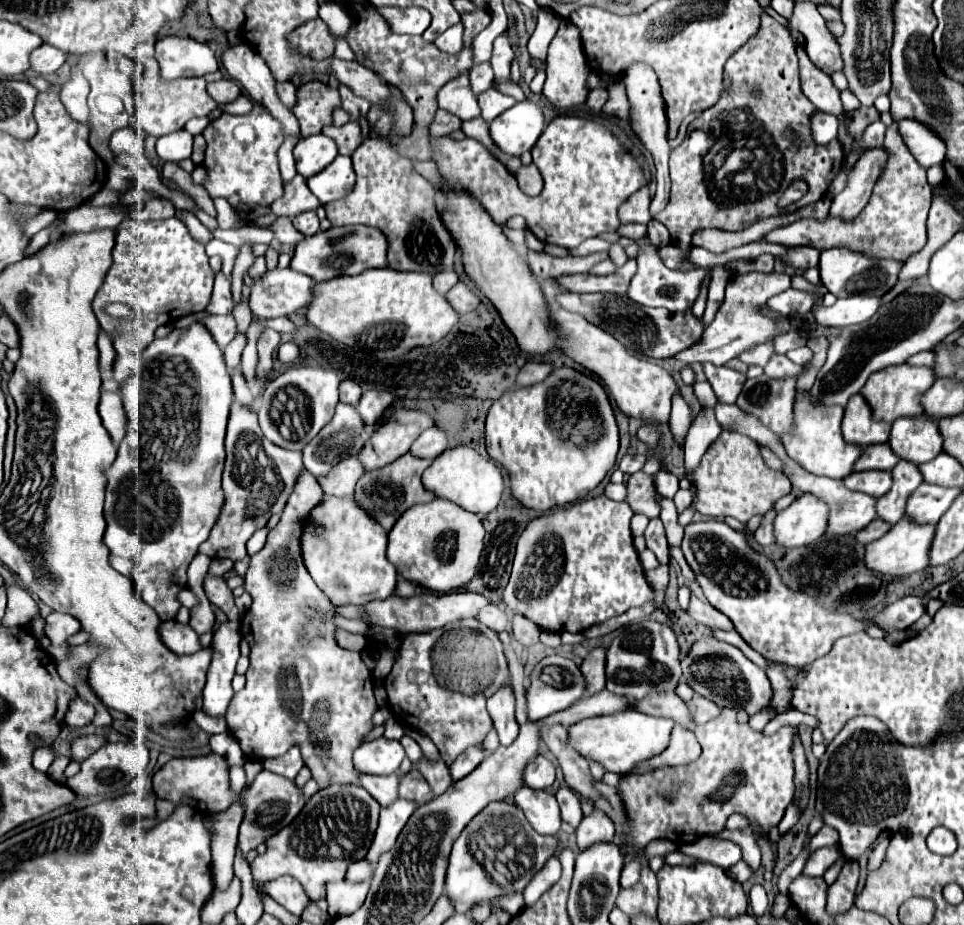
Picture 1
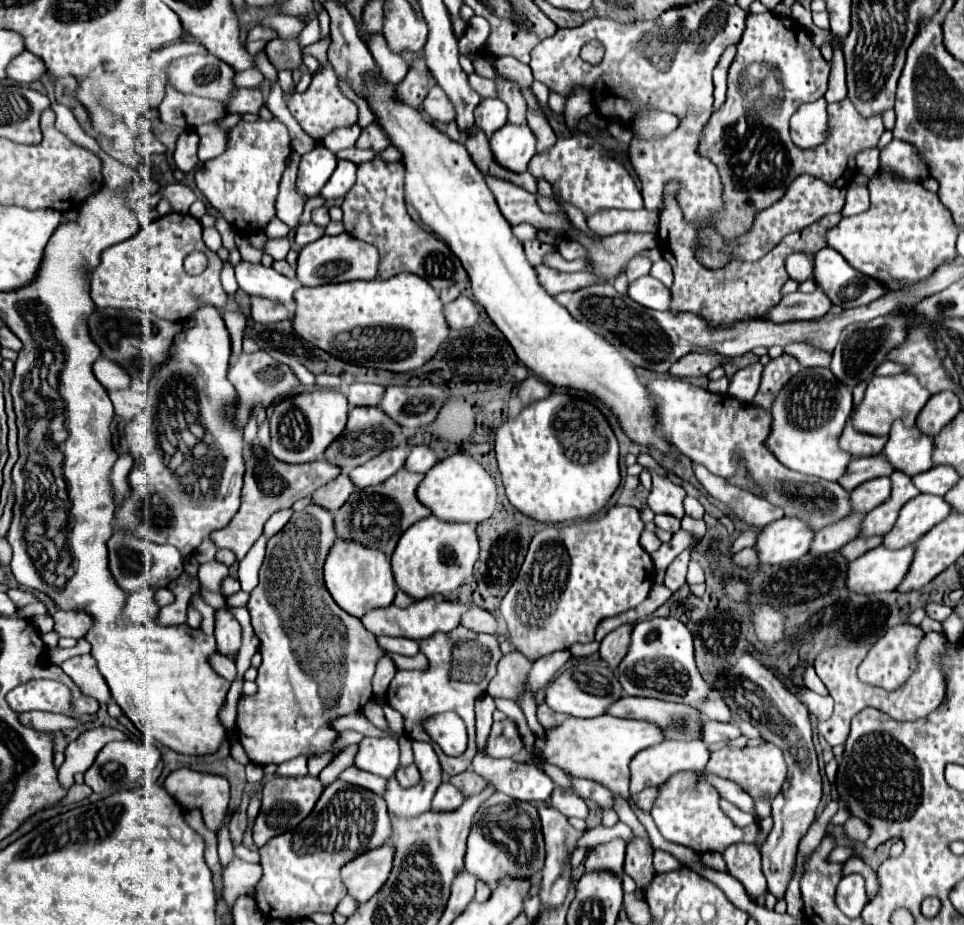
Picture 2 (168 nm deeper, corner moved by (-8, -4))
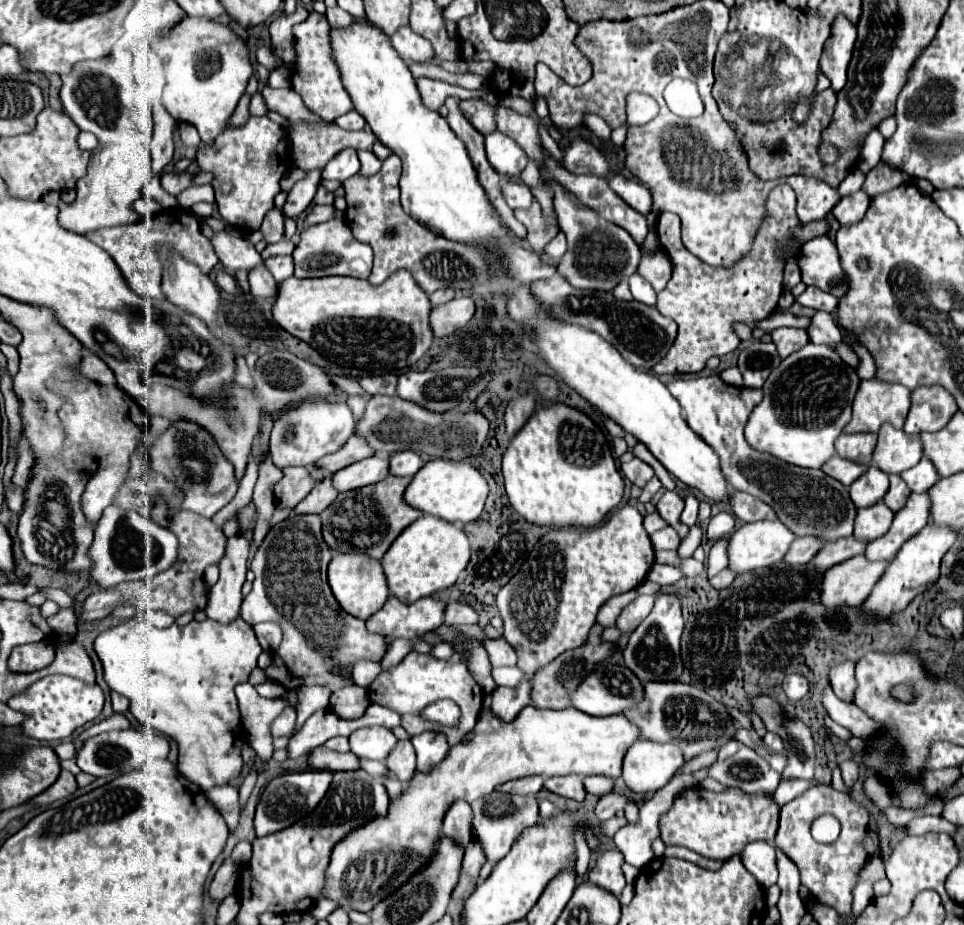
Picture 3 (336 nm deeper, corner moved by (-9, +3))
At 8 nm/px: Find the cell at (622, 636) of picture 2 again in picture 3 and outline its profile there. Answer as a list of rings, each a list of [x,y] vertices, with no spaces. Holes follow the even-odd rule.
[[[638,596],[638,600],[632,600],[620,614],[616,626],[628,634],[628,632],[634,632],[634,628],[644,620],[646,614],[650,614],[650,608],[654,606],[654,600],[656,596]]]

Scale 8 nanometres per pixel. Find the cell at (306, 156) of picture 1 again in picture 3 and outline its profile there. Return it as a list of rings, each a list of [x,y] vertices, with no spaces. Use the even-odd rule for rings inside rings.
[[[312,170],[312,172],[308,172],[306,180],[300,180],[300,182],[294,184],[294,188],[290,190],[288,200],[282,208],[284,218],[298,218],[298,214],[308,208],[308,204],[312,202],[314,194],[316,194],[320,180],[322,180],[320,170]]]

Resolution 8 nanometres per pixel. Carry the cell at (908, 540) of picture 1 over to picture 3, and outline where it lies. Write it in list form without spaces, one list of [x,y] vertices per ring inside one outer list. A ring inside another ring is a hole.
[[[854,556],[832,566],[822,578],[822,604],[826,608],[860,606],[890,562],[870,562],[864,556]]]

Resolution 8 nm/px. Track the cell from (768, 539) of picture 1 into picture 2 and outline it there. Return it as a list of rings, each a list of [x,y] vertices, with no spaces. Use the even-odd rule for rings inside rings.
[[[743,549],[735,555],[735,563],[737,565],[757,565],[759,559],[757,559],[757,549]]]

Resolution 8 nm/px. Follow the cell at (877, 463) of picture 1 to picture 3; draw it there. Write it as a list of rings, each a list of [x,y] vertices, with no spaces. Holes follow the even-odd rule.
[[[840,456],[830,458],[820,470],[826,472],[830,478],[840,480],[844,486],[850,486],[862,472],[866,472],[864,466],[854,464],[854,462],[850,462],[850,460],[844,460],[844,458],[840,458]]]

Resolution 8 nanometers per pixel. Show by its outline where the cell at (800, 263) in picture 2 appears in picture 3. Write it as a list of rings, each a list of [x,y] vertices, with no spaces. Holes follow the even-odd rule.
[[[790,260],[786,266],[784,266],[784,288],[794,288],[796,284],[800,282],[800,268],[796,264],[796,260]]]

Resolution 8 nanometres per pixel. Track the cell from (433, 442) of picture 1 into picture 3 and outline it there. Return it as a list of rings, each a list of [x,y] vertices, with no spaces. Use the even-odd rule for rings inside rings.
[[[412,450],[396,452],[390,456],[390,474],[392,476],[414,476],[424,464],[424,458]]]

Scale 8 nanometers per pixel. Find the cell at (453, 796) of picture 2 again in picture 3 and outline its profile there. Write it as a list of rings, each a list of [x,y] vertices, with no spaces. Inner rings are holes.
[[[458,800],[450,806],[444,818],[444,836],[450,836],[458,846],[466,848],[474,838],[472,838],[472,808],[464,800]]]

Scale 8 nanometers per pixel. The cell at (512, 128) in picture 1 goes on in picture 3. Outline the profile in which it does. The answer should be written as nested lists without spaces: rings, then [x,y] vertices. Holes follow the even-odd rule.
[[[498,130],[484,138],[484,148],[486,148],[486,158],[490,160],[490,166],[500,176],[518,176],[528,164],[526,152],[518,148],[514,140],[510,140]]]

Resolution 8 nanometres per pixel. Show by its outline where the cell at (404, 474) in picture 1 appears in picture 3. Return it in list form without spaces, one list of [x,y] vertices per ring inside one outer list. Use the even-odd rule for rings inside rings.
[[[386,476],[378,484],[370,484],[358,490],[342,492],[336,496],[334,504],[330,504],[322,514],[322,536],[326,544],[330,544],[332,552],[366,552],[368,556],[380,560],[390,544],[398,538],[398,534],[410,526],[414,520],[422,516],[422,512],[410,508],[402,494],[412,478]]]

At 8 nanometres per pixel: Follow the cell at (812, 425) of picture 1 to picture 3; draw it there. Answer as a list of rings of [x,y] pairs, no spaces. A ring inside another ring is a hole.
[[[812,342],[806,344],[770,372],[762,388],[764,398],[746,422],[748,444],[754,450],[766,452],[782,462],[802,468],[820,468],[834,456],[834,442],[842,434],[842,428],[850,422],[858,384],[860,378],[856,370],[848,366],[830,346]]]

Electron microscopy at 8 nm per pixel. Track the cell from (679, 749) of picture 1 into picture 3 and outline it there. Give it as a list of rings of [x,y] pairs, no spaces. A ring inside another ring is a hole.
[[[636,740],[624,756],[622,778],[632,792],[648,794],[668,784],[682,764],[682,750],[676,744]]]

